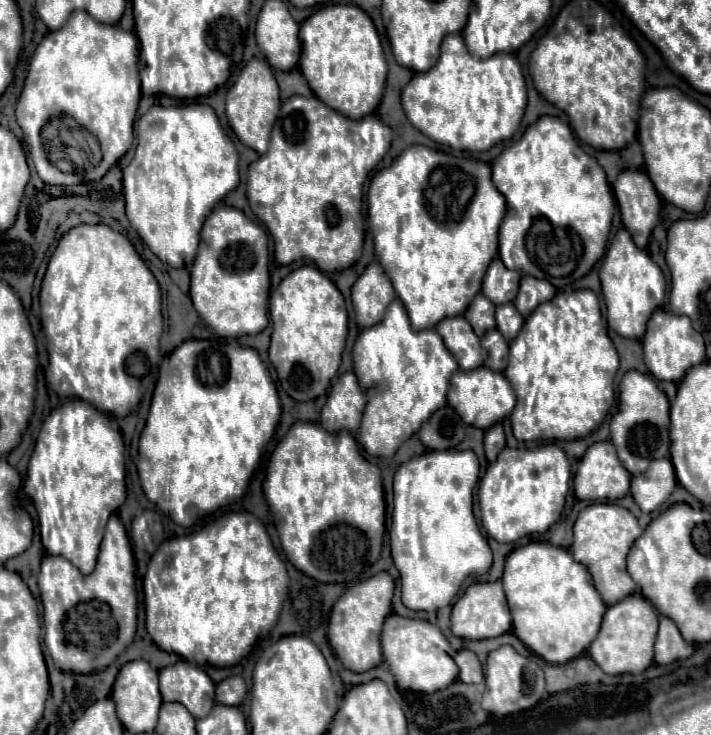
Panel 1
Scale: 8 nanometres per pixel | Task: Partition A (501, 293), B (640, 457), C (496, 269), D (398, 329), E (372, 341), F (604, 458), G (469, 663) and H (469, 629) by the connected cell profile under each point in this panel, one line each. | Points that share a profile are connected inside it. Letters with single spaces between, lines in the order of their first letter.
A C
B
D E
F
G
H

